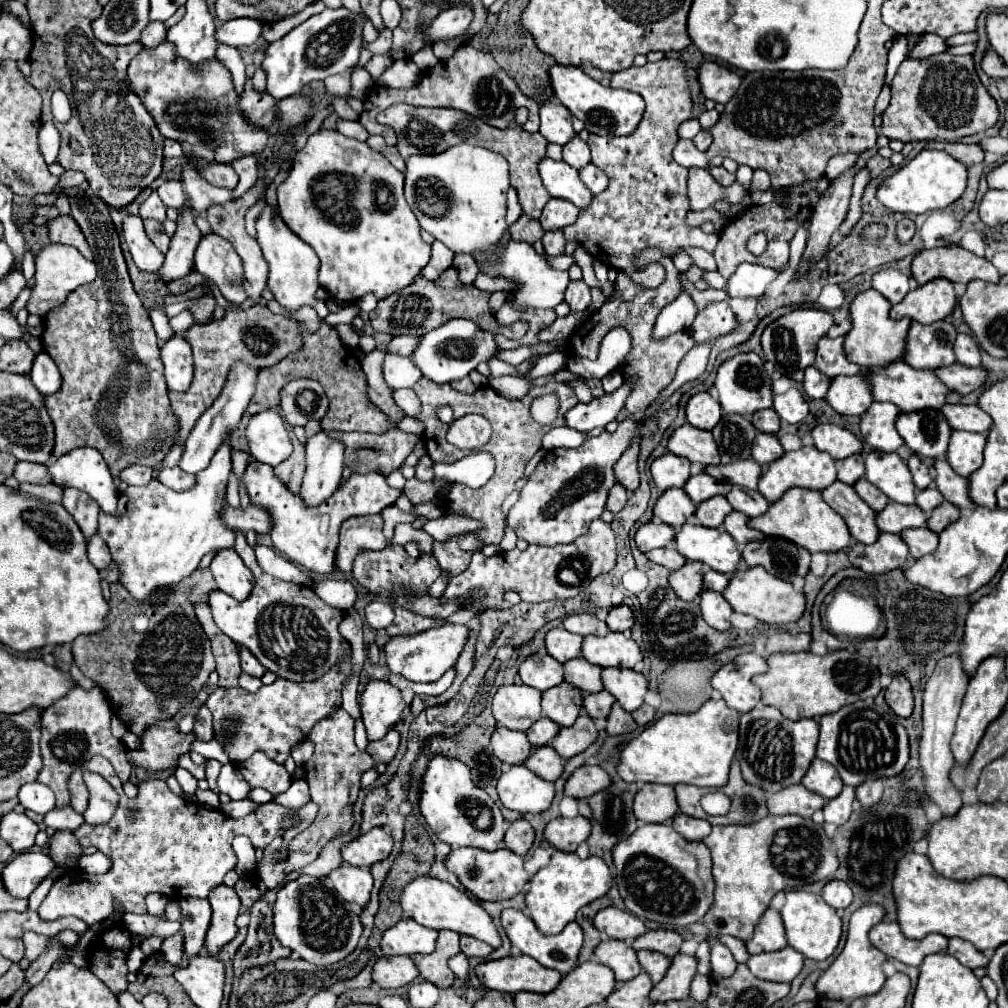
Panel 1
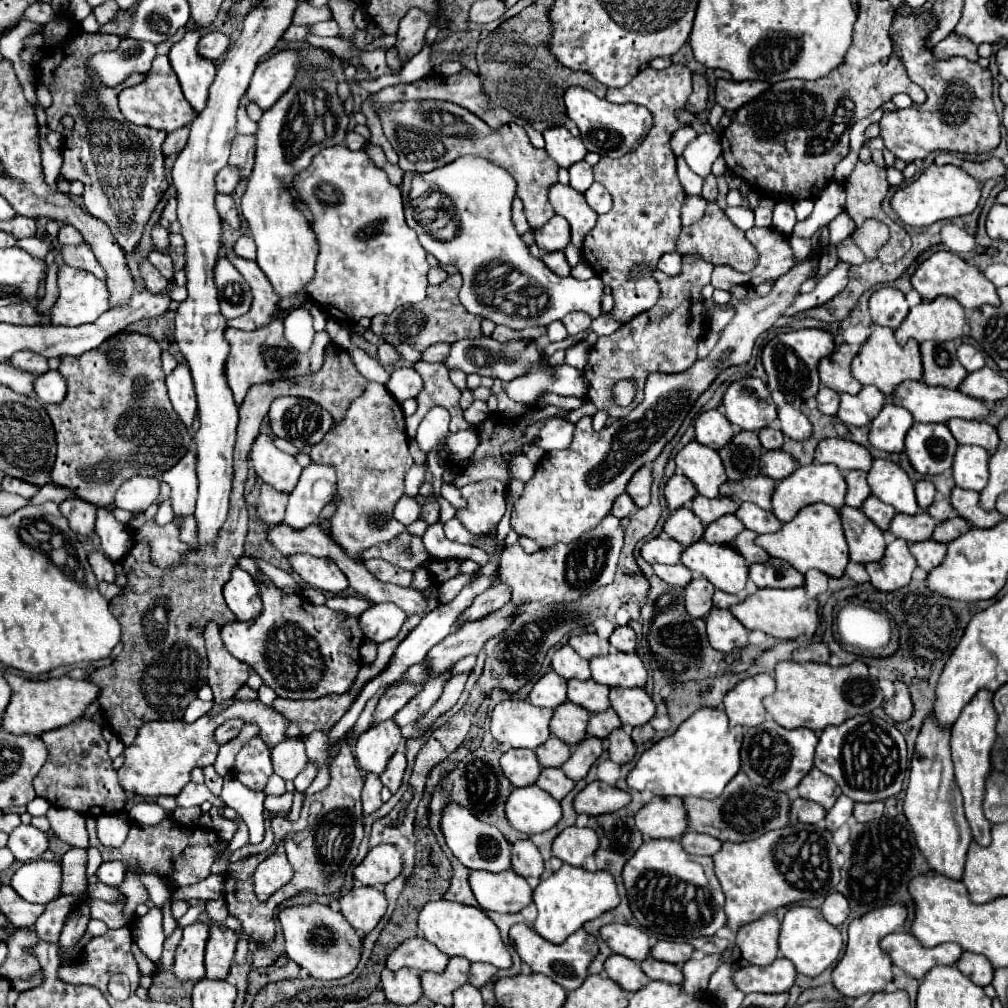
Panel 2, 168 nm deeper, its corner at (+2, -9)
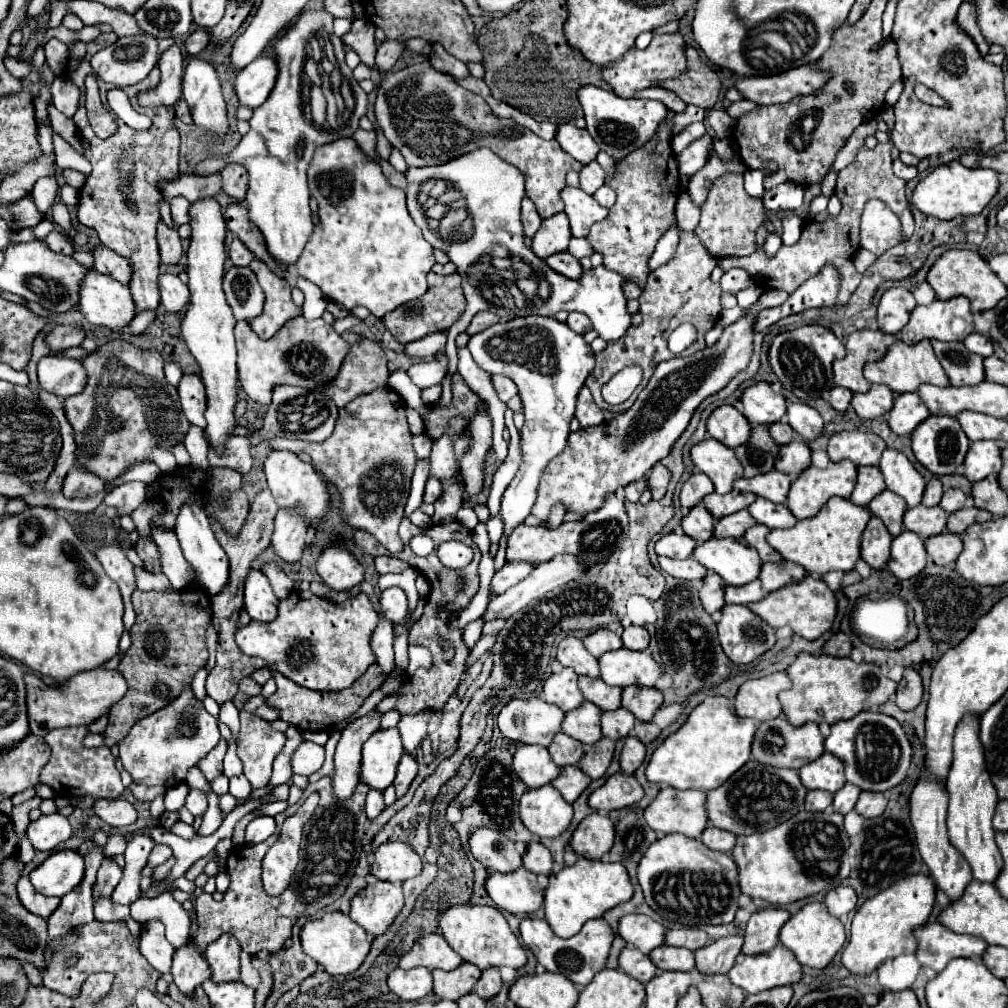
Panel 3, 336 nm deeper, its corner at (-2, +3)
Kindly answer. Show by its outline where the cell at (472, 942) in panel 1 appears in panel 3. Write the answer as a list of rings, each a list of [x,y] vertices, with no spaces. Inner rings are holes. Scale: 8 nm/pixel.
[[[492,966],[490,970],[482,970],[482,976],[478,978],[474,990],[476,990],[478,996],[482,996],[482,998],[486,1000],[486,998],[492,998],[494,994],[498,994],[500,986],[502,986],[502,980],[500,980],[500,968]]]

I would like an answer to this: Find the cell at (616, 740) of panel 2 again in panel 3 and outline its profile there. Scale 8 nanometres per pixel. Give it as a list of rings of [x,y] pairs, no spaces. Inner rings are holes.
[[[626,736],[624,738],[624,748],[620,754],[620,766],[626,774],[634,774],[634,770],[644,762],[646,758],[646,748],[636,736]]]

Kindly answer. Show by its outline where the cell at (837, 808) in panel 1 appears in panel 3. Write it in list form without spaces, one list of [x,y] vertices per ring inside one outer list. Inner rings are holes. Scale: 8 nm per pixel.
[[[844,784],[844,786],[834,794],[834,802],[832,802],[834,812],[838,812],[838,814],[848,814],[850,810],[854,810],[854,804],[856,804],[860,792],[862,792],[862,790],[860,790],[858,786]]]

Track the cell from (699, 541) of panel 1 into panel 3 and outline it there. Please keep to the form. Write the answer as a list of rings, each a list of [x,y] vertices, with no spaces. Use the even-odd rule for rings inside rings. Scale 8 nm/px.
[[[710,538],[698,544],[692,556],[730,586],[744,586],[756,580],[762,566],[758,552],[734,538]]]

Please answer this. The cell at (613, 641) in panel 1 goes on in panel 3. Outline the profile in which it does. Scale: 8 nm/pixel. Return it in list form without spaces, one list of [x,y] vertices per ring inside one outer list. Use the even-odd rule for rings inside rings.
[[[624,646],[612,650],[610,654],[602,654],[600,662],[600,678],[610,686],[654,686],[660,676],[660,666],[646,650],[626,650]]]

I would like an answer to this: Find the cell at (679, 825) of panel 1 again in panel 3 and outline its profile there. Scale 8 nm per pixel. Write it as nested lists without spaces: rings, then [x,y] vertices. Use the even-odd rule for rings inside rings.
[[[706,826],[706,830],[702,832],[700,840],[712,848],[712,850],[718,850],[718,852],[730,852],[736,844],[736,836],[730,834],[728,830],[720,830],[720,828],[714,828],[714,826]]]

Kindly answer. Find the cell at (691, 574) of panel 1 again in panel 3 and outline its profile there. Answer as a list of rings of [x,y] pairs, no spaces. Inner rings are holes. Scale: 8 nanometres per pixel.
[[[706,574],[706,578],[702,580],[700,602],[708,614],[724,606],[724,588],[726,584],[722,582],[722,578],[718,578],[718,574]]]

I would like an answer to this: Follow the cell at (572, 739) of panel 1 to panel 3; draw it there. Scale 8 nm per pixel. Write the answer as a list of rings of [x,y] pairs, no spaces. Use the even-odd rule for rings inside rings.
[[[604,736],[594,746],[586,748],[586,752],[582,756],[582,762],[578,762],[578,768],[584,774],[588,774],[592,780],[602,778],[610,760],[612,760],[612,752],[614,752],[614,742]]]

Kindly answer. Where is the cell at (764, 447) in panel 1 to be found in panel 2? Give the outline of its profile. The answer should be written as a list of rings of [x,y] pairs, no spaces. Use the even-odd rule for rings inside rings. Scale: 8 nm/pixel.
[[[764,450],[762,452],[762,474],[772,480],[782,480],[796,470],[796,460],[784,450]]]

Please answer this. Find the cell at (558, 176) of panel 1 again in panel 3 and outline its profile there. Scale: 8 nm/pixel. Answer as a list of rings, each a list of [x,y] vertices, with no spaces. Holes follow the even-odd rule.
[[[566,186],[560,192],[560,198],[566,204],[564,212],[570,218],[570,230],[572,230],[572,236],[576,236],[576,238],[586,236],[588,230],[590,230],[590,226],[596,224],[598,220],[606,218],[606,214],[608,214],[608,208],[600,206],[594,200],[594,196],[586,194],[582,188]]]

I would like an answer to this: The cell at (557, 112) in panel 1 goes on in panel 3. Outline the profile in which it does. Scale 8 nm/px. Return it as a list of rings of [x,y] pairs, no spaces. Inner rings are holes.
[[[572,122],[560,124],[556,130],[556,140],[562,146],[564,152],[568,152],[572,158],[576,158],[582,164],[588,164],[598,154],[598,144],[590,138],[586,128],[578,128]]]

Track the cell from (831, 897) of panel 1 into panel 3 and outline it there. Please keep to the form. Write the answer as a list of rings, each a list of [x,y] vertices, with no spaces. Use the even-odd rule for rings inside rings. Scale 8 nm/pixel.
[[[836,886],[836,888],[832,888],[826,894],[824,904],[828,906],[828,910],[830,910],[832,916],[836,916],[836,918],[846,916],[848,912],[852,912],[856,908],[854,888],[850,888],[850,886]]]

